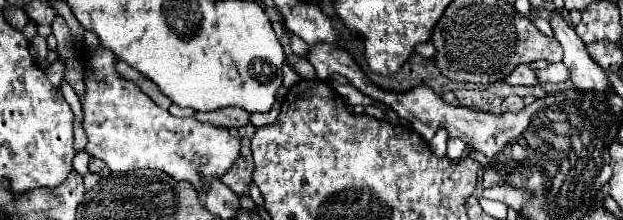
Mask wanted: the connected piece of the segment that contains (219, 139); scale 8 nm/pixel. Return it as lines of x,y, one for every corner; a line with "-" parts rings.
85,31
85,43
87,43
87,51
85,51
85,85
87,91
81,99
83,103
83,129
87,133
87,147
85,151
97,159
103,159
107,163
107,167
111,171
133,171
133,169
161,169
165,173
169,173
171,177
175,177
177,181
185,179
189,181
197,191
201,191
201,181
199,175
205,175
207,179
211,177
221,177
237,159
237,151
239,151
239,137
229,131
229,129
221,129
209,123
199,123
193,121
193,117
173,117
169,111
161,109
159,105
155,105
135,83
125,81
117,75
115,71
115,55
105,51
99,43
99,39
91,33

